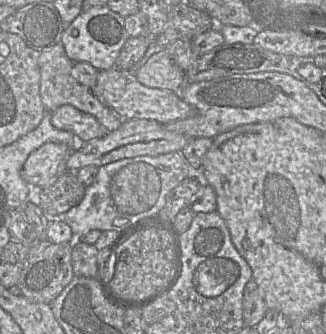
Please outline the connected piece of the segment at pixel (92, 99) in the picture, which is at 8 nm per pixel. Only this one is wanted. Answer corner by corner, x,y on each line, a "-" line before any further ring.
60,43
49,50
40,53
38,59
40,68
40,97
47,113
51,113
62,105
71,105
76,109
94,116
108,132
117,130
123,119
117,116
110,108
105,106
91,91
90,88
80,84
71,74
73,66

